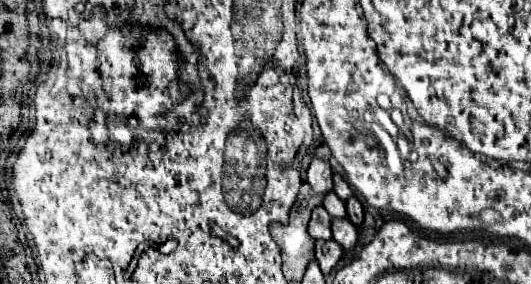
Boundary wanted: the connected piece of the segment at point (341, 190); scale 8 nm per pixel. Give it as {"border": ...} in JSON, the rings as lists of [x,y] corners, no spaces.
{"border":[[[336,173],[334,175],[334,193],[342,199],[342,201],[348,201],[348,197],[352,195],[352,189],[350,189],[350,185]]]}

